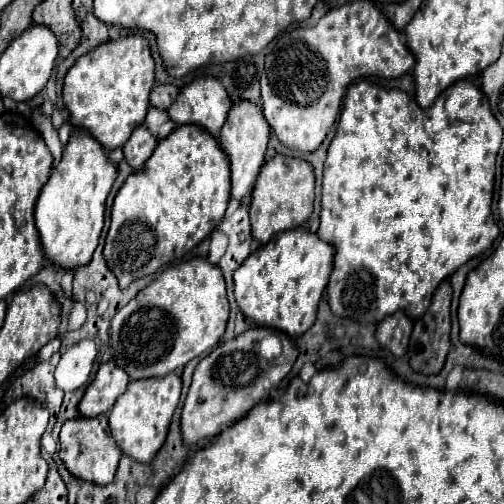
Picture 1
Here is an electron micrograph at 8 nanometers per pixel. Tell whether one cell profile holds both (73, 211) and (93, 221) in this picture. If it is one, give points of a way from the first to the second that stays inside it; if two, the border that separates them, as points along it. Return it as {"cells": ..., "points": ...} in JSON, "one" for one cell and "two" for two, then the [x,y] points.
{"cells":"one","points":[[86,219]]}

